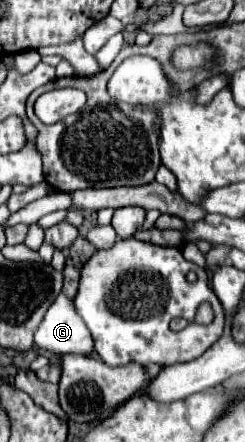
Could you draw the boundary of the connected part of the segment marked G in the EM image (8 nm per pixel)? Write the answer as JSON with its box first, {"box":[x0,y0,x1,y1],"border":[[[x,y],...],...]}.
{"box":[33,295,93,353],"border":[[[59,295],[47,309],[41,325],[35,331],[33,343],[41,353],[93,353],[93,339],[85,323],[79,319],[73,301],[65,295]]]}

